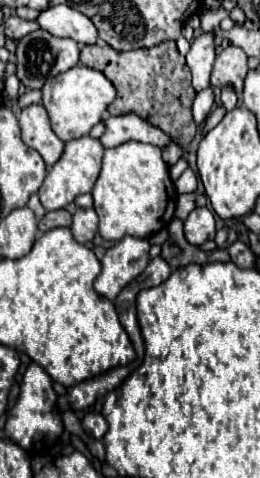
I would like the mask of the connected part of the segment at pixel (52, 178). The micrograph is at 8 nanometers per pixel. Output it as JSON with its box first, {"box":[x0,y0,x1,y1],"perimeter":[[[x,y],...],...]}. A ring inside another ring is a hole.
{"box":[41,136,103,210],"perimeter":[[[83,136],[77,140],[71,140],[65,144],[65,150],[61,158],[51,166],[51,172],[47,174],[43,186],[41,186],[41,204],[45,210],[59,210],[71,204],[79,194],[91,192],[103,160],[103,144],[97,138]]]}

